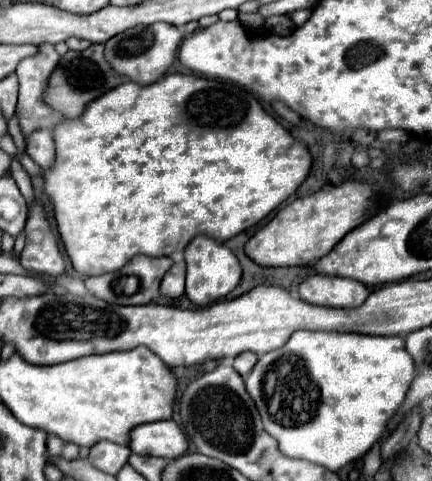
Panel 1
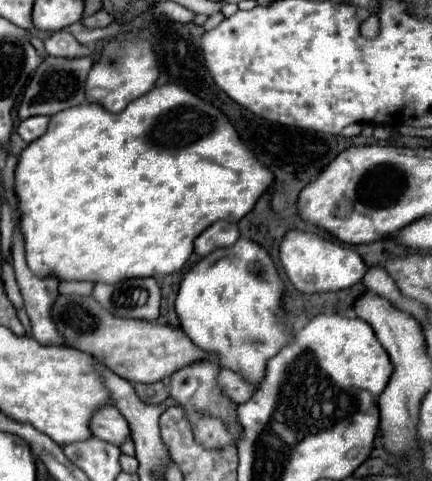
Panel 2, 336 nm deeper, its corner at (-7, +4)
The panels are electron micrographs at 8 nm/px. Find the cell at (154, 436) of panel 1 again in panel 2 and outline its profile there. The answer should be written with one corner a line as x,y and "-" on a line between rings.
104,406
96,412
96,416
92,418
92,432
100,440
106,440
114,446
120,446
122,442
132,438
130,426
120,410
116,410
116,406

